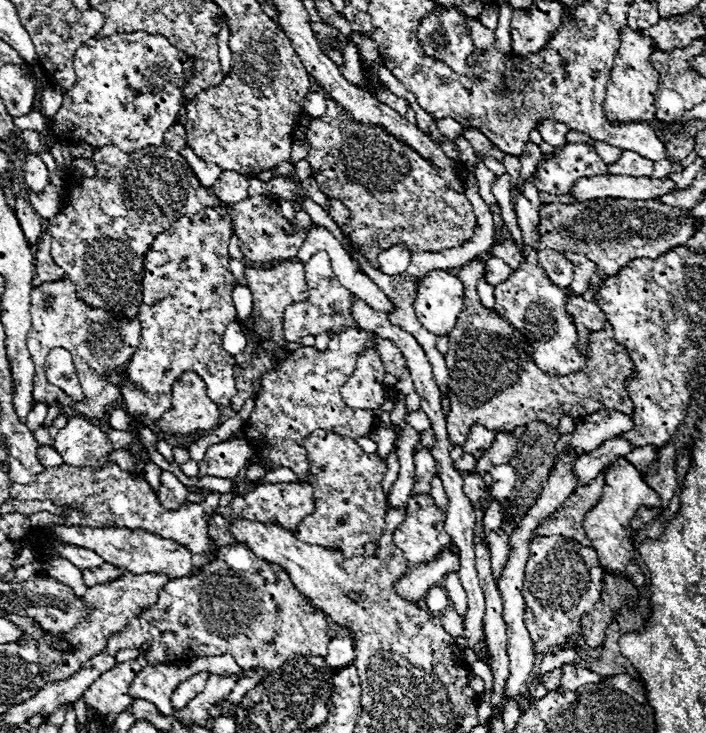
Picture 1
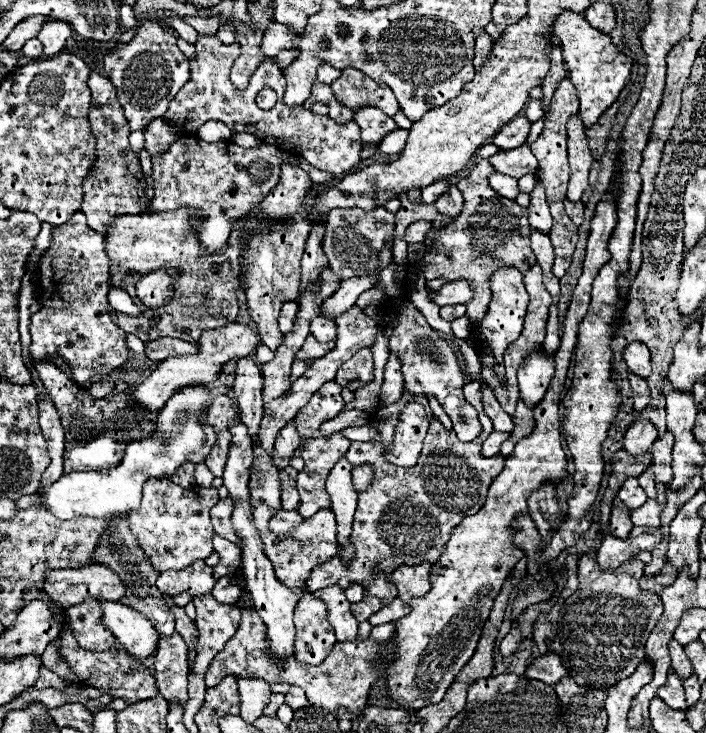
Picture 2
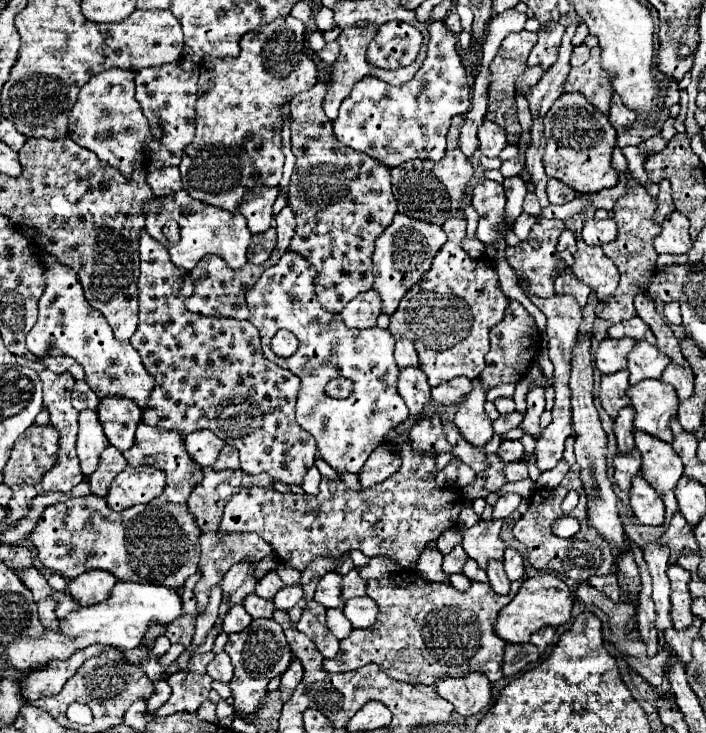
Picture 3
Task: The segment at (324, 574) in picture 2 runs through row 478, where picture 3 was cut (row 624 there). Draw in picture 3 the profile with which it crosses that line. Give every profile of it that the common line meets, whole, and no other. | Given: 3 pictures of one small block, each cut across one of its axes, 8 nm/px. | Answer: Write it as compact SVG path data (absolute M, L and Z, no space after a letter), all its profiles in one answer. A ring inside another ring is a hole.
M416 570L368 580L366 594L378 604L378 618L392 620L378 620L368 630L354 630L340 642L338 656L324 660L324 670L350 672L374 662L390 678L408 684L434 684L440 678L462 678L470 672L486 674L490 682L496 682L502 678L506 642L500 640L492 628L498 612L516 596L522 582L524 578L512 582L510 594L500 596L492 592L486 582L472 582L466 592L458 592L448 584L424 580Z

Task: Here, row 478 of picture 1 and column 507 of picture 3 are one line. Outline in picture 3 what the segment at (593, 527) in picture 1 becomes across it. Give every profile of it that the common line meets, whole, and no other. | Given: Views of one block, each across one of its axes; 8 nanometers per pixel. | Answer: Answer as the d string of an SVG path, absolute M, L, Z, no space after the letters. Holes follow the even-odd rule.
M542 572L534 578L524 580L524 584L520 586L514 600L504 610L498 612L494 632L496 632L496 636L504 638L510 644L528 642L532 632L540 630L542 626L566 624L572 618L572 604L574 604L574 598L572 598L572 592L568 590L566 582L562 582L558 576L554 576L550 572Z

